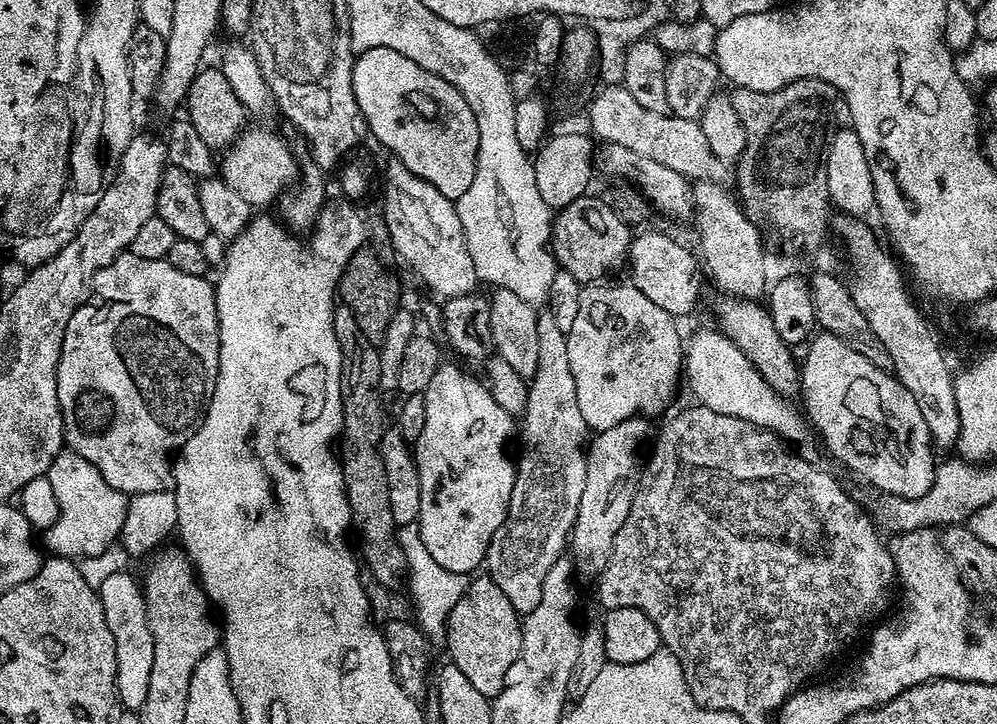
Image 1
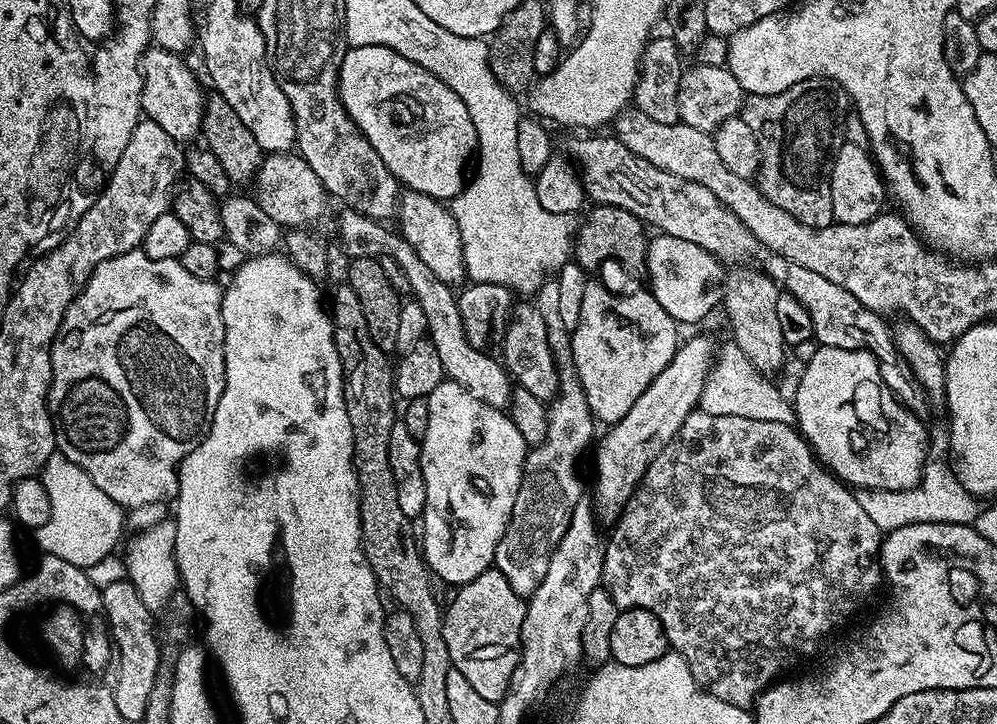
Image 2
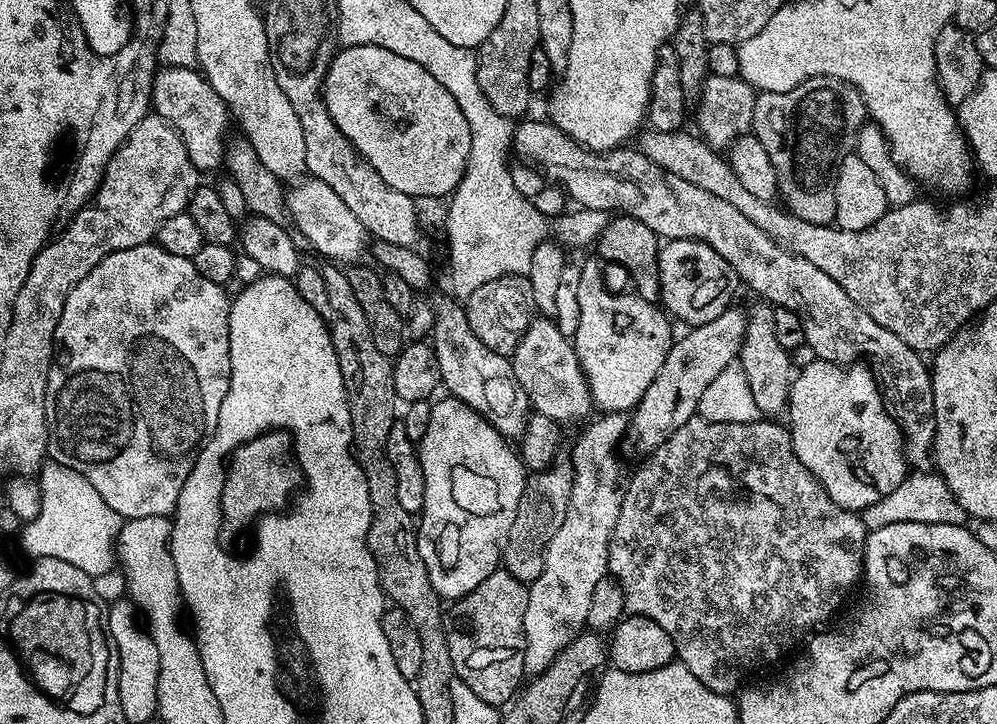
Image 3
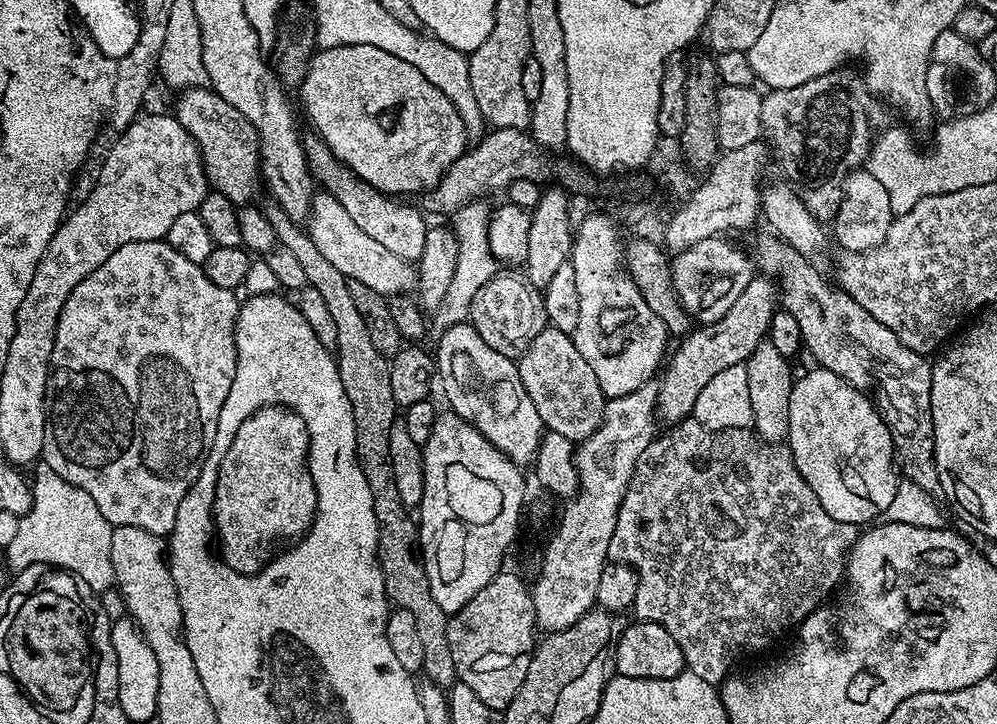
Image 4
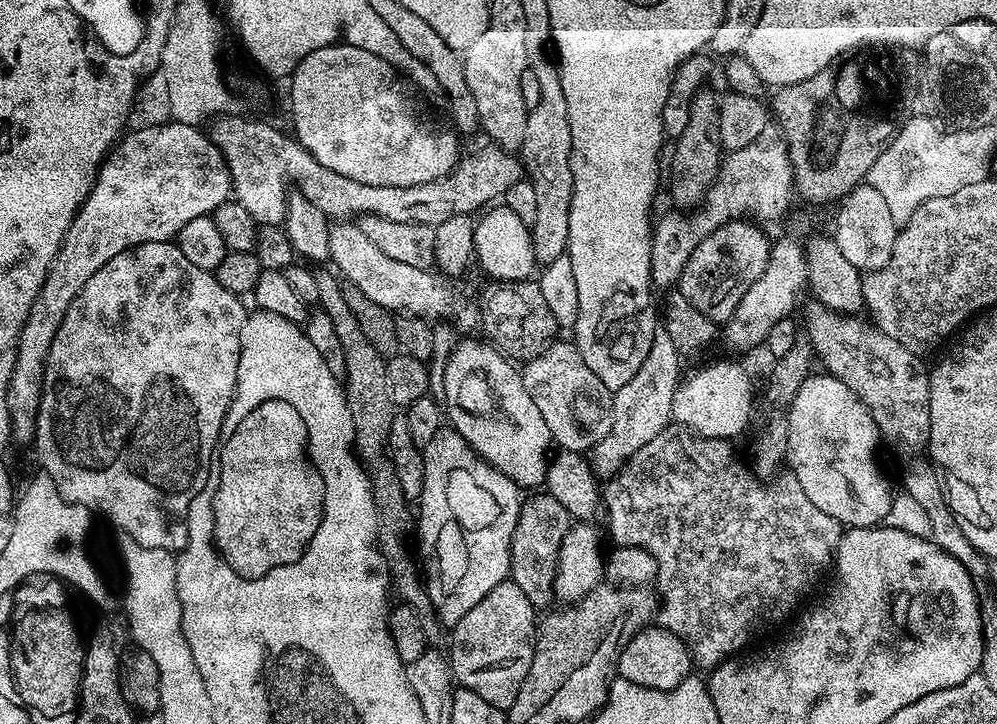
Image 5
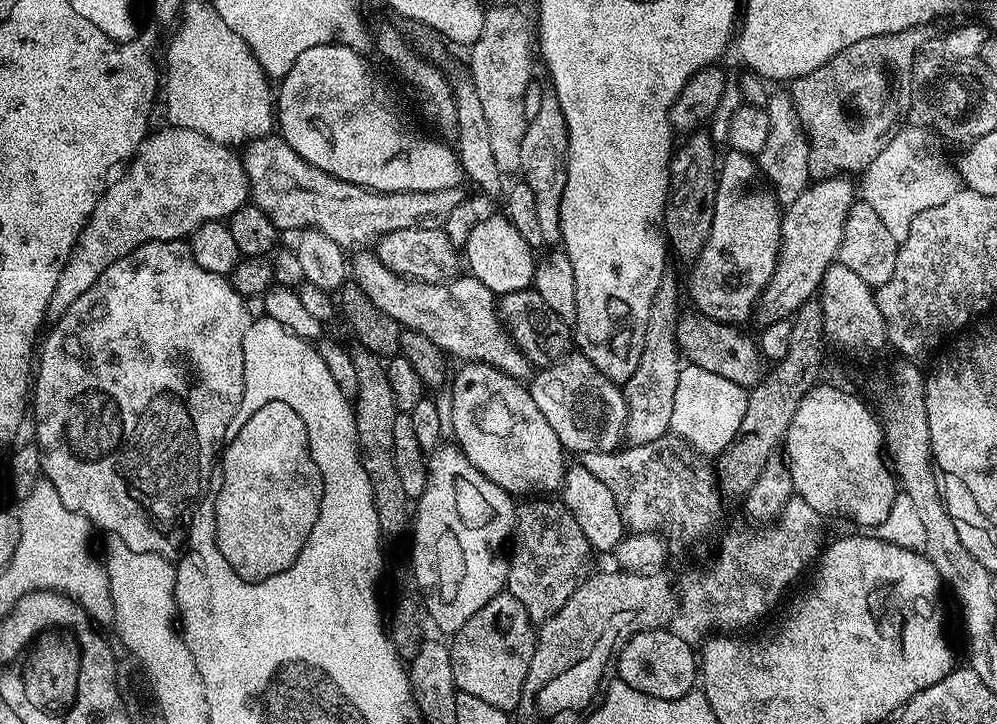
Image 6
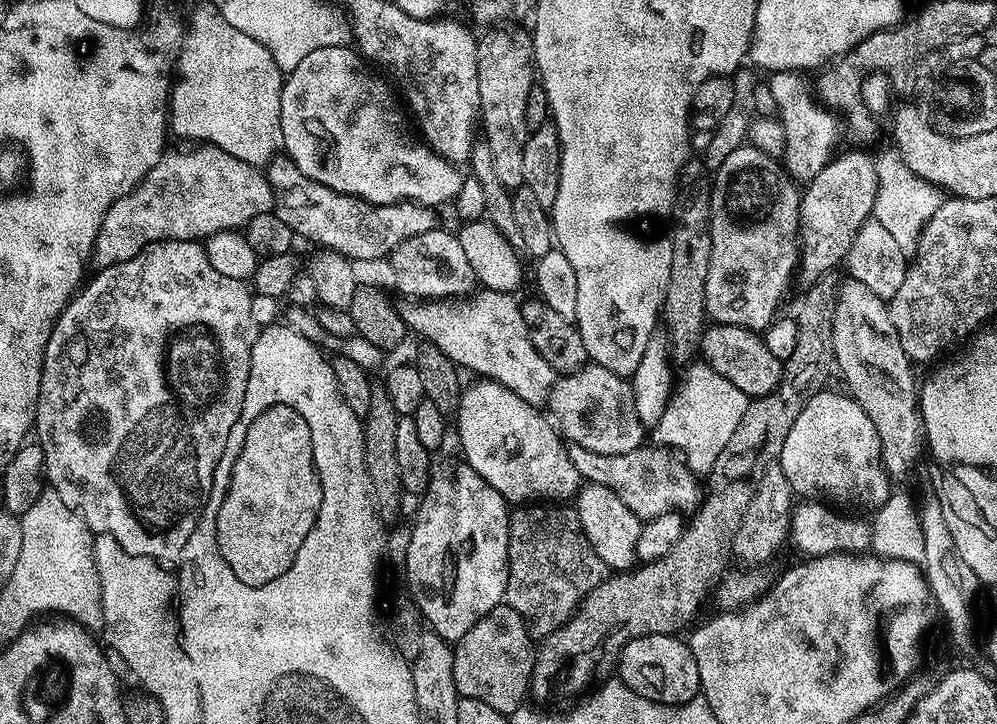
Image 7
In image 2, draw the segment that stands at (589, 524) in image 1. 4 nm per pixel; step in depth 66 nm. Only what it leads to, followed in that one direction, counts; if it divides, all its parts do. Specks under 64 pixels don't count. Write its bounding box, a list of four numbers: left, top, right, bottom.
[594,336,718,525]

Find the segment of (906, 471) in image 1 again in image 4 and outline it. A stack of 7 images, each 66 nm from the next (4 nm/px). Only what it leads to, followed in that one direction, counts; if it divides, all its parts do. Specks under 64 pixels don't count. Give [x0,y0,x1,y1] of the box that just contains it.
[786,366,898,526]

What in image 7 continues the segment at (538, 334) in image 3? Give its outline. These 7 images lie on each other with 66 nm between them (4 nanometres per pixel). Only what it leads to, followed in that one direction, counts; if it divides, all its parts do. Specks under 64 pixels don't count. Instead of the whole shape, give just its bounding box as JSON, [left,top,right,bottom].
[551,362,646,454]

